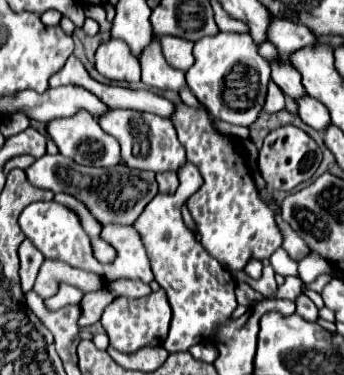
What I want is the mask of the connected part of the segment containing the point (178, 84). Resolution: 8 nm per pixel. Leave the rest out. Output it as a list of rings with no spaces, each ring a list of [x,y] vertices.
[[[153,39],[153,45],[149,49],[145,49],[145,53],[139,57],[141,61],[141,81],[149,87],[157,87],[157,89],[169,89],[179,93],[181,89],[187,87],[185,81],[185,73],[179,69],[173,69],[167,65],[161,49],[159,49],[159,39]]]

